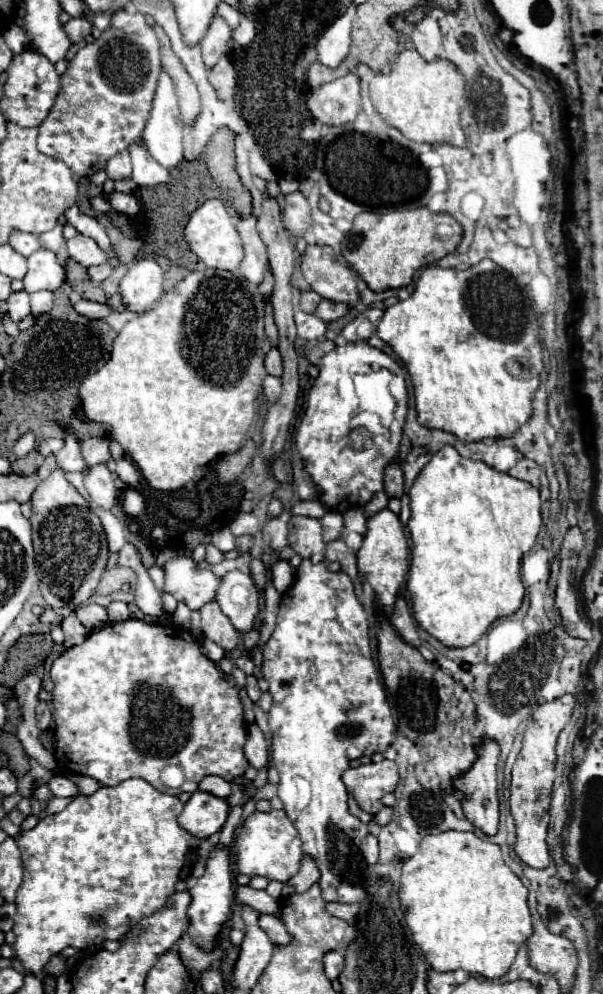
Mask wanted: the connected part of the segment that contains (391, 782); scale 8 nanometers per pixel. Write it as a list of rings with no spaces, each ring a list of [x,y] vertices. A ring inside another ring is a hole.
[[[380,761],[360,767],[350,767],[342,781],[348,793],[356,799],[358,807],[370,815],[376,815],[382,809],[382,795],[392,793],[398,783],[398,767],[394,761]]]

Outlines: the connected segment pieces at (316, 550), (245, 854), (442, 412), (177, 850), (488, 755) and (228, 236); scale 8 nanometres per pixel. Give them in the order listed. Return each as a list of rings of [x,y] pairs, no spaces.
[[[292,515],[288,521],[288,543],[304,559],[314,563],[324,559],[326,547],[322,539],[322,525],[314,517]]]
[[[254,811],[252,815],[246,817],[244,825],[240,827],[238,837],[234,839],[234,847],[236,847],[236,865],[238,871],[254,877],[266,877],[266,879],[276,879],[280,883],[286,883],[290,877],[294,877],[300,869],[300,861],[302,861],[302,841],[292,825],[292,821],[286,817],[284,811]]]
[[[484,259],[466,271],[426,267],[416,281],[414,293],[384,311],[376,333],[408,369],[420,425],[454,433],[460,441],[472,443],[486,437],[512,437],[532,415],[532,395],[538,389],[542,371],[538,321],[524,303],[512,275],[494,261]]]
[[[128,779],[114,787],[100,787],[92,795],[74,797],[64,811],[46,815],[34,829],[14,837],[24,867],[24,879],[16,893],[14,951],[28,973],[40,973],[48,959],[64,947],[88,949],[106,939],[120,939],[140,919],[166,905],[192,839],[176,821],[182,807],[178,797],[154,789],[144,779]]]
[[[496,741],[480,743],[476,763],[470,767],[468,773],[464,773],[462,777],[458,777],[458,781],[454,781],[454,785],[466,797],[462,801],[464,815],[474,823],[474,827],[482,829],[486,835],[496,835],[498,831],[498,773],[496,773],[498,755],[500,755],[500,747]]]
[[[210,199],[212,201],[212,209],[210,205],[200,205],[192,215],[190,221],[186,225],[184,237],[188,241],[188,245],[192,247],[192,251],[204,261],[206,267],[212,269],[226,269],[226,271],[236,271],[244,253],[242,253],[242,241],[238,237],[238,231],[232,225],[232,217],[226,211],[224,203],[220,199]]]

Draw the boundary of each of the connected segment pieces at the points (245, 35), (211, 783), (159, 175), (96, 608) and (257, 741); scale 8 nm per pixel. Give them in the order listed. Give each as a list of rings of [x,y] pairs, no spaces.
[[[244,14],[240,15],[240,25],[238,29],[232,31],[234,41],[242,48],[248,47],[256,36],[256,22]]]
[[[214,775],[204,777],[204,779],[200,781],[198,789],[200,789],[200,791],[206,791],[206,793],[212,793],[212,795],[216,795],[216,797],[220,797],[220,799],[226,799],[226,797],[230,795],[230,783],[224,781],[222,777],[214,777]]]
[[[130,143],[128,147],[132,159],[132,181],[140,187],[154,187],[154,185],[168,185],[170,173],[158,165],[142,147],[140,143]]]
[[[84,603],[84,605],[80,605],[76,609],[76,617],[88,631],[98,631],[98,629],[102,629],[102,625],[108,623],[106,609],[102,605],[98,605],[98,603]]]
[[[252,723],[248,727],[244,755],[250,761],[250,765],[256,769],[262,769],[268,765],[268,743],[266,743],[266,739],[264,739],[264,735],[256,723]]]

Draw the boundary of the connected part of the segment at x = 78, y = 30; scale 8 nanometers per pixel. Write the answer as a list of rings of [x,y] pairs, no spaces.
[[[70,19],[70,21],[64,25],[64,31],[66,31],[66,35],[70,37],[72,43],[80,43],[86,35],[90,35],[92,23],[90,23],[88,19]]]

